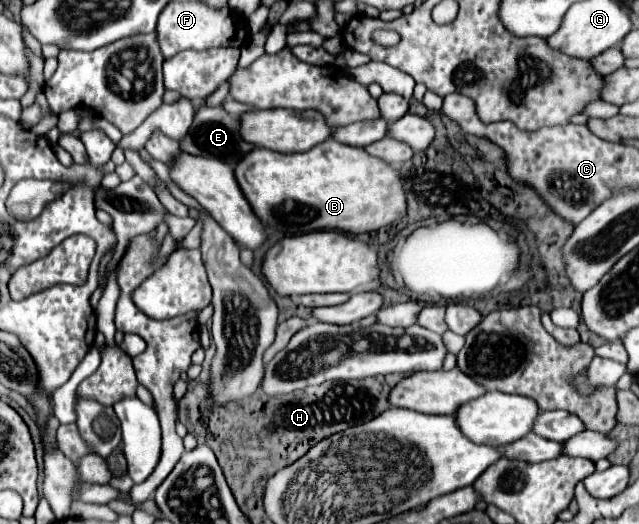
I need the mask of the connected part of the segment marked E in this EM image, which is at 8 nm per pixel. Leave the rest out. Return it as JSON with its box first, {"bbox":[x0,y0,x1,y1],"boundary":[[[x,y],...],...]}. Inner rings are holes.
{"bbox":[181,106,251,168],"boundary":[[[201,106],[195,114],[193,126],[189,130],[189,134],[181,140],[181,148],[183,152],[191,154],[191,156],[205,156],[205,158],[217,158],[225,164],[229,164],[231,168],[237,166],[239,158],[247,156],[251,152],[251,144],[245,142],[239,134],[239,124],[241,120],[237,116],[231,116],[229,112],[225,112],[221,106],[213,108],[213,106]]]}

